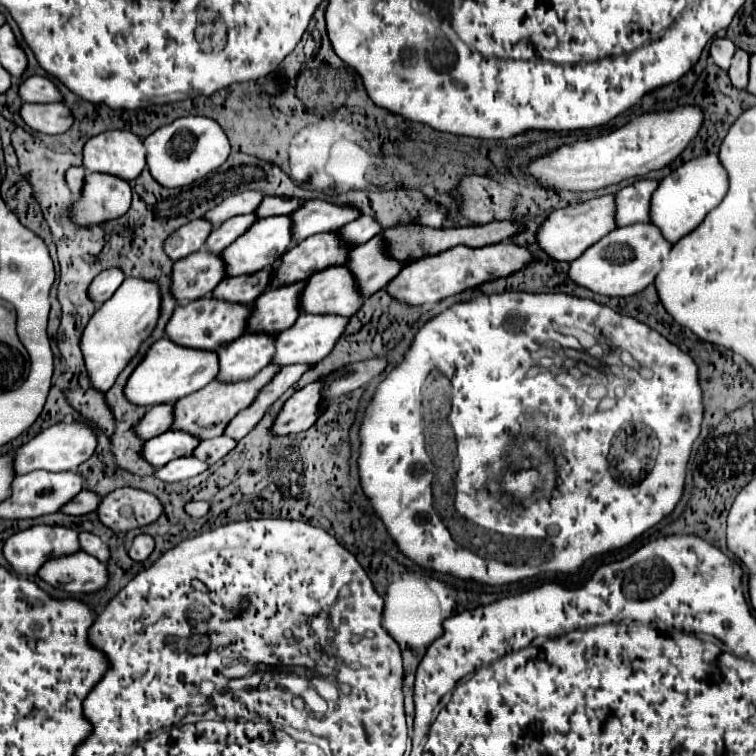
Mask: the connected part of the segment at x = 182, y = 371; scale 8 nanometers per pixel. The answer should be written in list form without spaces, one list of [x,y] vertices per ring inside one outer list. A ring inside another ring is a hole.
[[[160,338],[152,344],[146,358],[132,372],[124,394],[132,404],[154,406],[154,404],[174,404],[178,398],[184,398],[202,386],[210,384],[220,370],[218,354],[208,350],[192,350],[172,342],[170,338]]]

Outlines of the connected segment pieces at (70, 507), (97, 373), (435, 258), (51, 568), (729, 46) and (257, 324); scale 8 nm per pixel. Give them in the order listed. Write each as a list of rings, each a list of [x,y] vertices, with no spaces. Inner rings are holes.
[[[82,490],[82,494],[78,494],[70,504],[66,504],[62,508],[62,512],[72,514],[72,516],[82,516],[82,514],[90,514],[96,512],[98,506],[102,502],[102,496],[92,492],[92,490]]]
[[[126,278],[122,286],[114,292],[114,296],[92,314],[82,334],[82,354],[90,374],[90,382],[94,382],[96,390],[106,392],[112,388],[118,374],[128,366],[128,362],[136,356],[140,344],[156,328],[160,318],[160,306],[162,296],[156,282],[144,278]]]
[[[512,242],[488,244],[482,248],[470,248],[470,246],[460,244],[460,246],[454,246],[444,252],[430,254],[426,258],[412,262],[412,266],[402,270],[402,274],[398,274],[398,278],[394,278],[394,282],[390,282],[390,286],[386,286],[386,290],[394,298],[408,302],[410,306],[428,306],[428,304],[440,302],[448,296],[456,296],[464,290],[476,288],[484,282],[506,278],[514,272],[520,272],[530,262],[534,262],[532,252],[528,248],[512,244]]]
[[[78,552],[78,554],[70,554],[70,558],[54,558],[52,562],[46,562],[38,570],[38,578],[54,588],[62,586],[62,590],[68,594],[94,594],[106,588],[110,576],[108,576],[108,568],[104,562],[96,560],[94,556],[86,552]]]
[[[716,38],[710,46],[710,56],[712,56],[714,64],[722,70],[730,68],[730,60],[732,60],[734,52],[736,52],[736,46],[728,38]]]
[[[294,282],[268,290],[254,302],[254,314],[250,316],[250,330],[254,332],[282,332],[290,328],[300,312],[300,296],[306,282]]]

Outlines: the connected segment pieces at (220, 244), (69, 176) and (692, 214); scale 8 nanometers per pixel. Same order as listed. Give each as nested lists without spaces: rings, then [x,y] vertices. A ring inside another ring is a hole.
[[[244,214],[244,216],[234,216],[226,220],[222,226],[214,228],[210,234],[210,240],[206,240],[206,248],[214,254],[220,254],[226,250],[238,236],[242,236],[254,222],[258,220],[256,214]]]
[[[70,168],[66,172],[66,182],[72,190],[74,196],[78,196],[82,192],[82,186],[84,186],[84,176],[86,176],[86,170],[84,168]]]
[[[704,154],[680,164],[672,170],[658,186],[652,198],[652,222],[670,238],[670,242],[678,242],[686,234],[690,234],[710,210],[714,210],[728,192],[728,174],[718,158],[718,154]]]

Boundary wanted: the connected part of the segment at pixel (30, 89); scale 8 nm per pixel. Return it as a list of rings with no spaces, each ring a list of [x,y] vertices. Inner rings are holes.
[[[44,76],[28,78],[20,86],[18,94],[24,102],[62,102],[64,100],[58,86],[50,78],[44,78]]]

